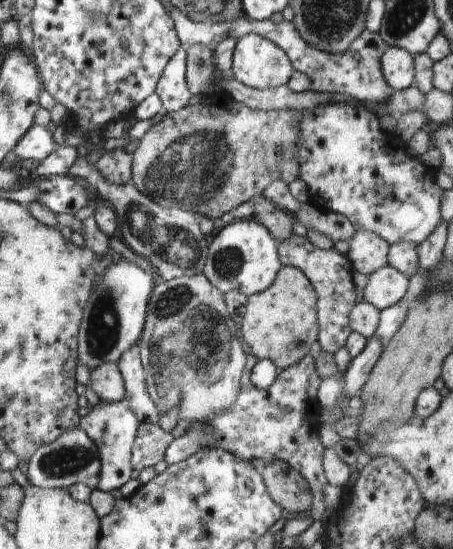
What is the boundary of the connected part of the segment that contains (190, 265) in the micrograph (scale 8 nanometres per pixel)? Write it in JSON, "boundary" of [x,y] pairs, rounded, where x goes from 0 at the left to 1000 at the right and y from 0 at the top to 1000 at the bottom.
{"boundary":[[[196,282],[172,288],[150,311],[159,322],[179,322],[203,335],[212,352],[245,370],[256,392],[258,423],[285,454],[322,472],[329,485],[347,490],[355,512],[373,512],[395,503],[444,499],[455,472],[464,434],[439,415],[448,392],[395,379],[386,373],[344,372],[316,355],[289,332],[254,337],[234,332],[214,311]]]}

